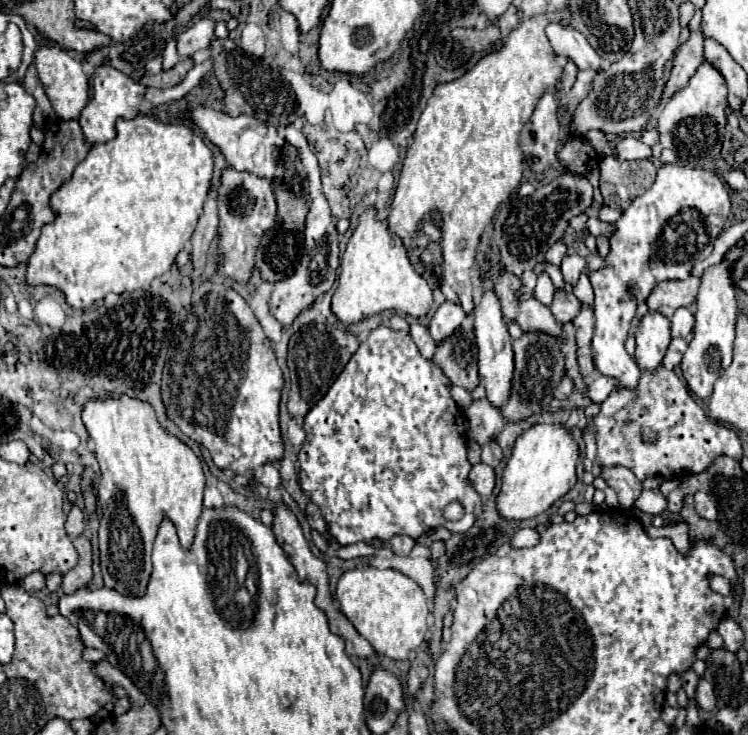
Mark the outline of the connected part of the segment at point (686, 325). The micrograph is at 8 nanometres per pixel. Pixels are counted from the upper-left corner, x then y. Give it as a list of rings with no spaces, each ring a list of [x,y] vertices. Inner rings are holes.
[[[686,307],[678,309],[670,317],[670,321],[672,321],[672,337],[686,337],[694,329],[694,315]]]

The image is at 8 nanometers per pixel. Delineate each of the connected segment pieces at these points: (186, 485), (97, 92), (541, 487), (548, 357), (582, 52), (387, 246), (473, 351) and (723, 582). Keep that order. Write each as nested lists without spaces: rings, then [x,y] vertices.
[[[106,397],[88,401],[82,421],[96,443],[96,459],[102,471],[98,501],[106,509],[98,537],[104,585],[126,597],[142,597],[152,573],[152,545],[164,519],[176,525],[182,549],[192,549],[206,487],[202,463],[192,449],[168,435],[158,425],[154,409],[138,399]]]
[[[100,65],[94,73],[94,97],[88,101],[88,105],[82,109],[80,115],[80,127],[90,147],[108,143],[116,137],[116,119],[118,117],[134,117],[138,113],[138,107],[142,103],[146,87],[140,83],[134,83],[128,75],[112,69],[110,65]]]
[[[536,423],[514,443],[512,455],[504,467],[502,489],[496,499],[504,519],[522,521],[544,513],[556,499],[564,497],[576,485],[576,465],[580,449],[570,429],[562,423]]]
[[[526,331],[522,337],[514,341],[514,379],[508,403],[502,407],[502,415],[512,421],[520,421],[530,417],[536,411],[542,411],[554,399],[554,391],[564,377],[564,355],[562,345],[556,337],[546,335],[542,331]]]
[[[550,23],[546,27],[546,35],[550,39],[552,49],[558,55],[564,55],[570,61],[574,61],[578,65],[578,69],[594,69],[596,73],[604,71],[604,63],[602,63],[600,55],[590,47],[590,43],[584,39],[584,35],[580,35],[572,27],[562,27],[560,23]]]
[[[368,207],[358,219],[356,229],[340,259],[338,289],[332,297],[332,311],[342,323],[358,323],[364,317],[386,309],[398,309],[412,317],[422,317],[432,305],[432,289],[412,267],[400,237],[392,235],[386,221],[376,219],[376,209]]]
[[[456,329],[452,339],[448,337],[440,341],[432,361],[442,367],[454,385],[466,387],[470,391],[478,385],[478,347],[474,337],[464,333],[464,329]]]
[[[720,575],[710,579],[710,587],[712,587],[716,593],[720,593],[720,595],[728,595],[728,593],[732,591],[730,581],[728,581],[728,579],[724,579],[724,577],[720,577]]]

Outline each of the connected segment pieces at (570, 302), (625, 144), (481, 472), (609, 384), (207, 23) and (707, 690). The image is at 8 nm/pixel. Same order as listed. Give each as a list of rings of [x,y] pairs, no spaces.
[[[560,289],[560,291],[556,291],[556,295],[554,295],[554,301],[552,301],[552,305],[550,305],[550,311],[552,311],[552,315],[556,317],[556,323],[562,325],[562,323],[566,323],[566,321],[572,321],[572,319],[578,315],[578,311],[580,311],[580,301],[576,299],[574,293]]]
[[[628,135],[628,137],[624,137],[618,145],[616,145],[616,155],[618,155],[618,159],[634,159],[634,161],[638,161],[638,159],[650,159],[652,157],[652,151],[650,151],[650,147],[648,145],[644,145],[638,137],[632,137],[632,135]]]
[[[478,463],[472,467],[470,475],[468,475],[472,487],[482,495],[482,497],[490,497],[494,491],[494,469],[490,465]]]
[[[594,375],[592,383],[588,381],[588,395],[594,403],[602,403],[616,389],[616,379],[606,375]]]
[[[202,17],[192,27],[178,35],[178,55],[180,59],[192,57],[200,49],[208,49],[214,41],[214,27],[216,23],[210,17]]]
[[[700,679],[698,689],[696,689],[696,703],[700,709],[704,711],[712,711],[716,707],[716,699],[714,699],[714,691],[712,685],[706,679]]]

